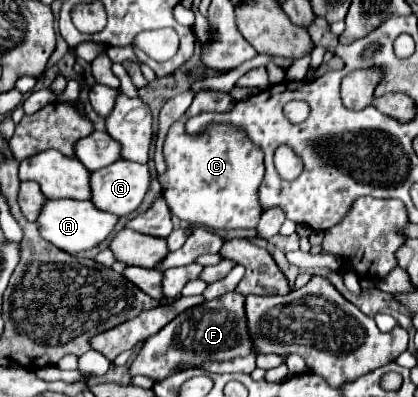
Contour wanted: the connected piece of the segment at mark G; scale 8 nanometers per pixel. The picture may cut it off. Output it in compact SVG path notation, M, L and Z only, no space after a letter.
M118 159L116 163L90 173L92 197L96 209L114 213L118 217L130 215L142 203L148 185L148 165Z

